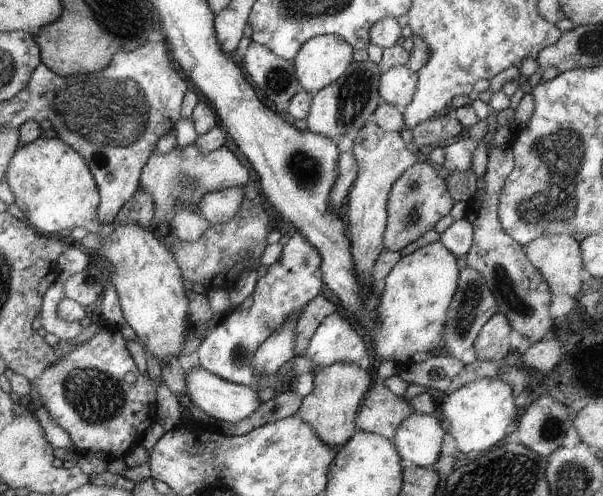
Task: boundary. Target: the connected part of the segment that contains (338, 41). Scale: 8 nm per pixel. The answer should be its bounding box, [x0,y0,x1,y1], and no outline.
[292,36,354,96]

